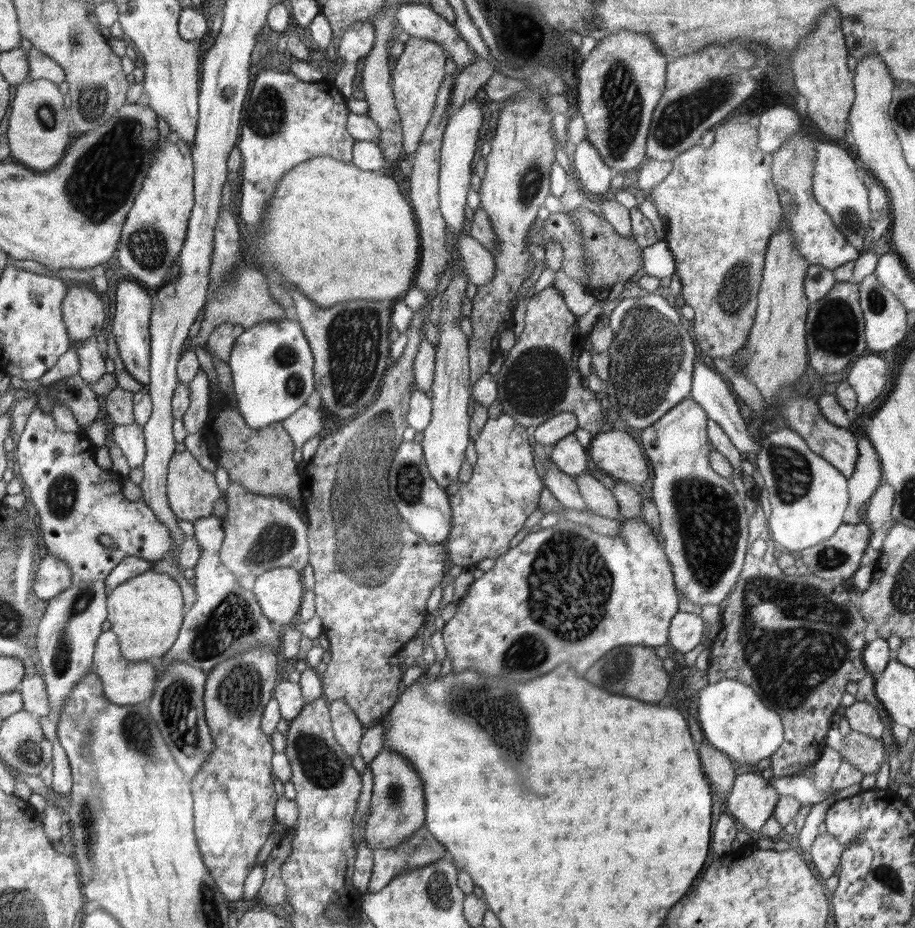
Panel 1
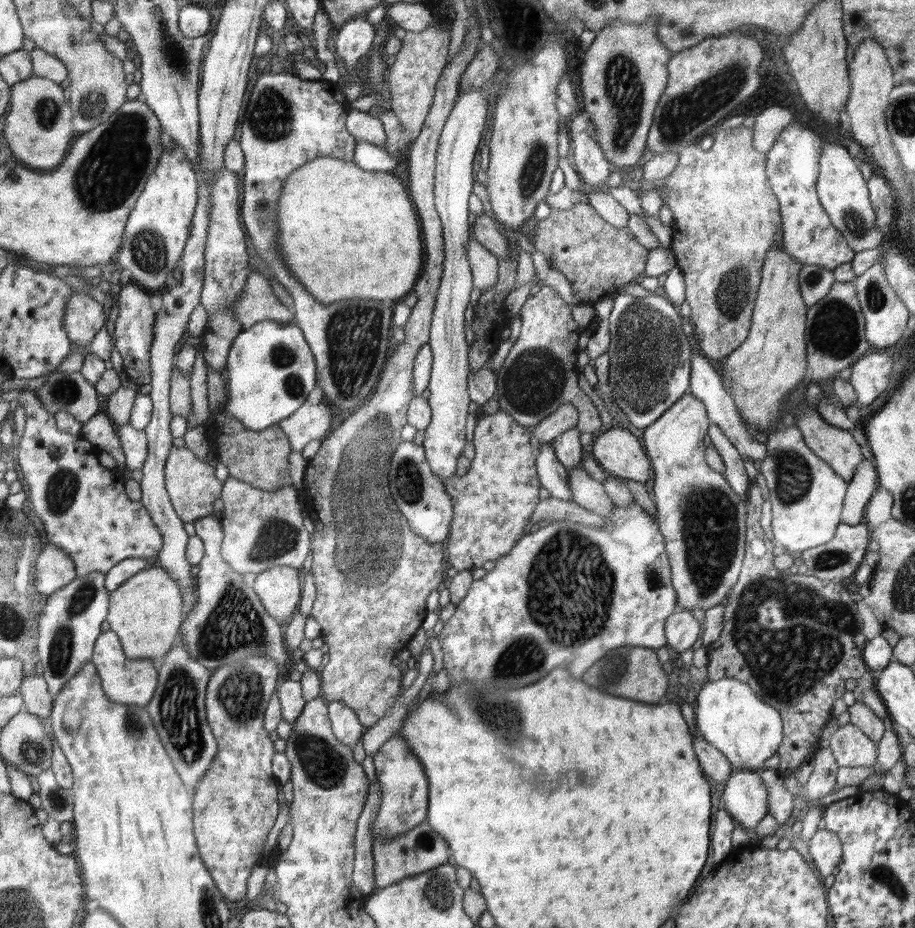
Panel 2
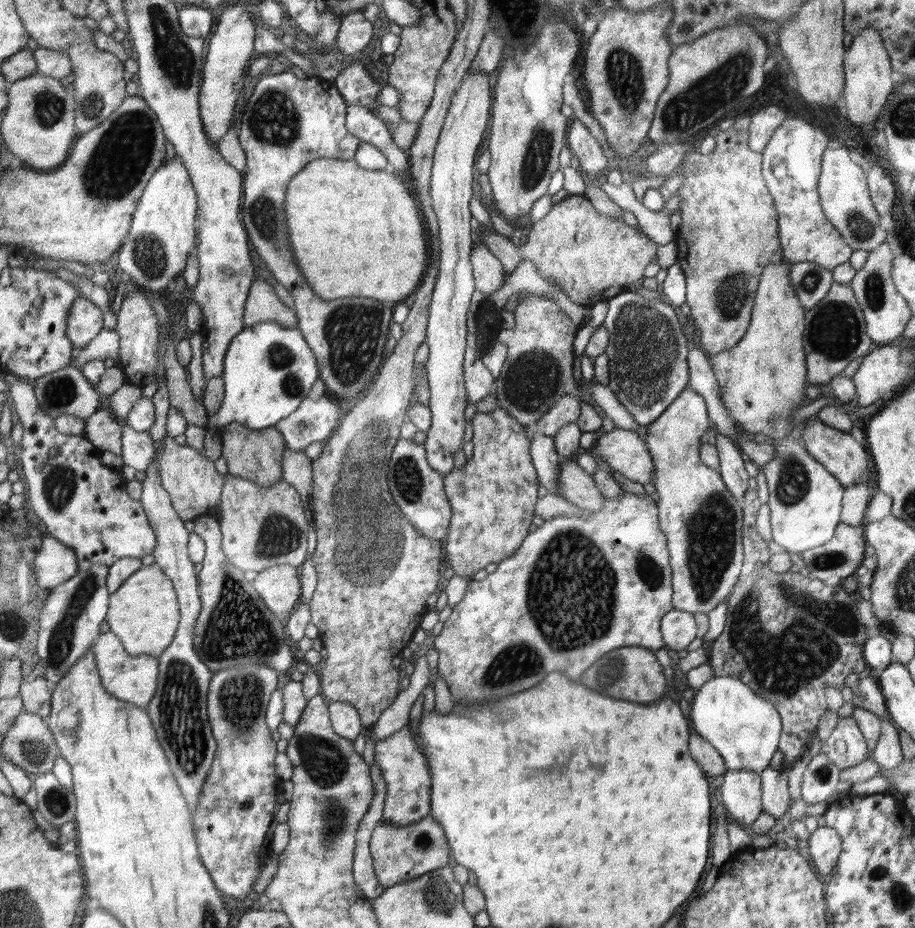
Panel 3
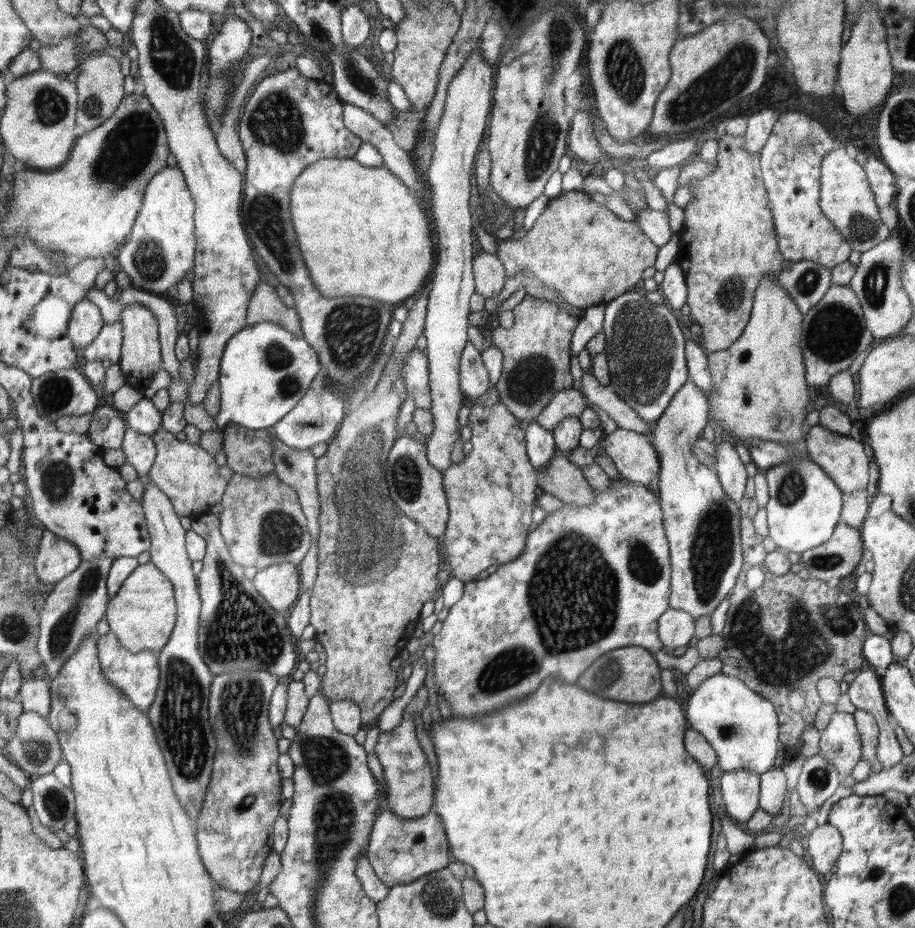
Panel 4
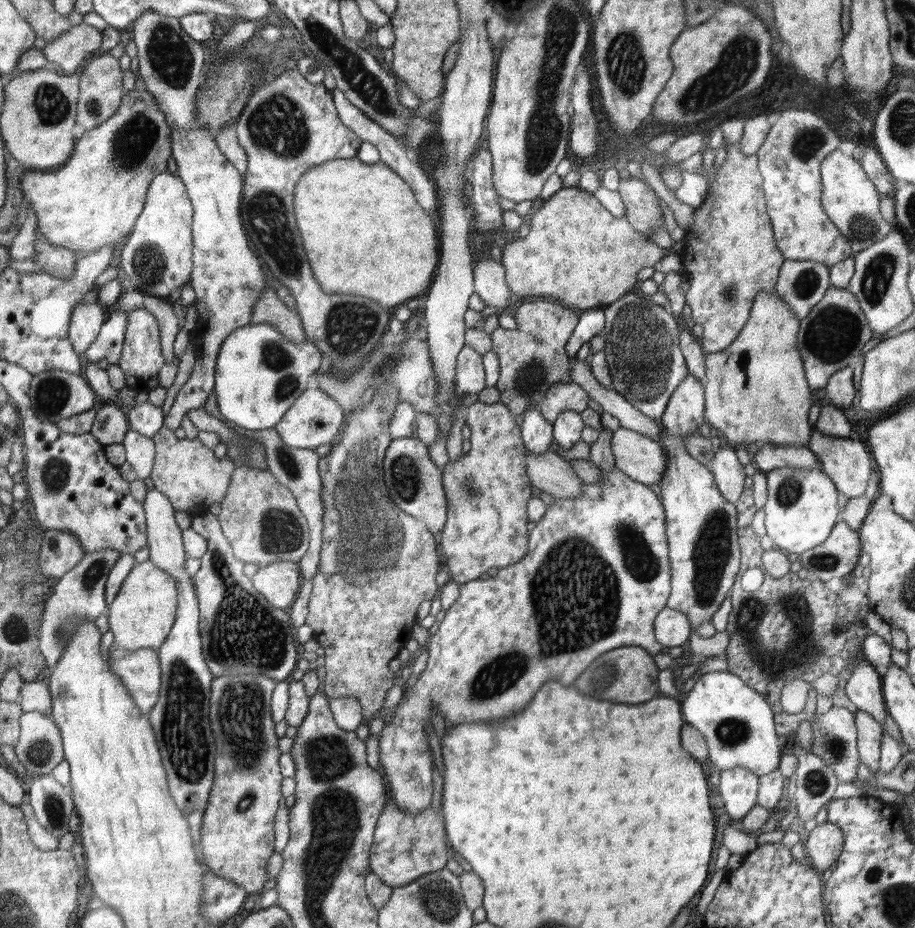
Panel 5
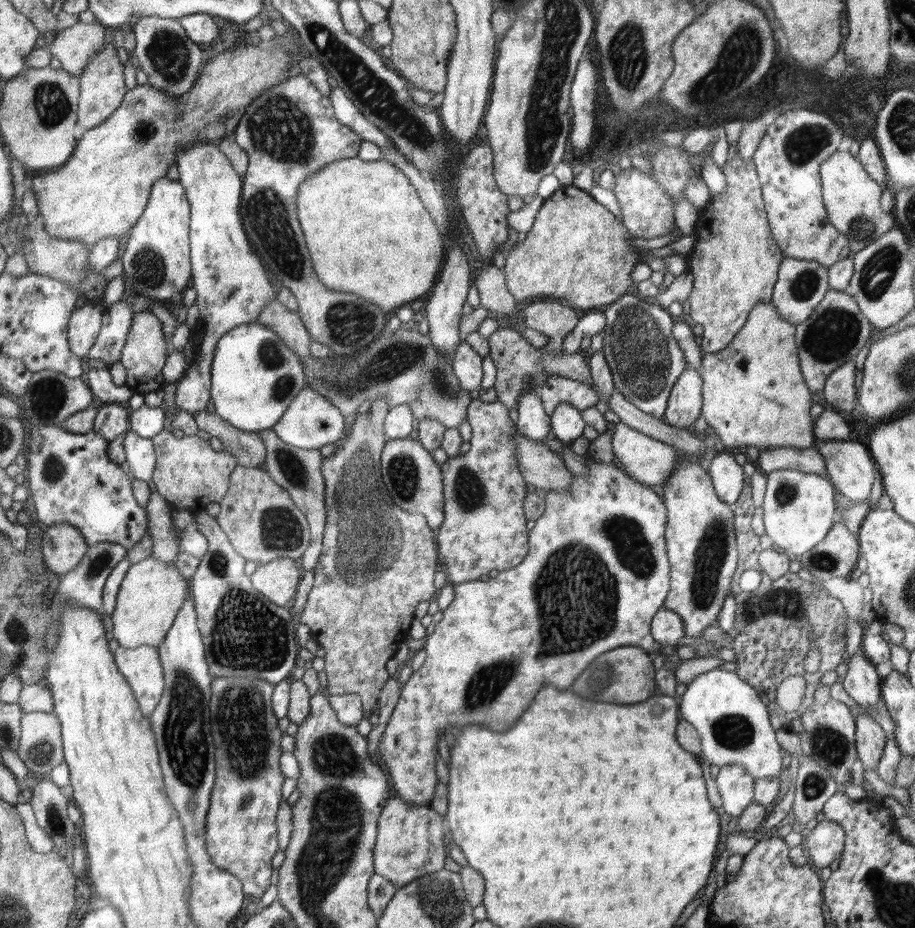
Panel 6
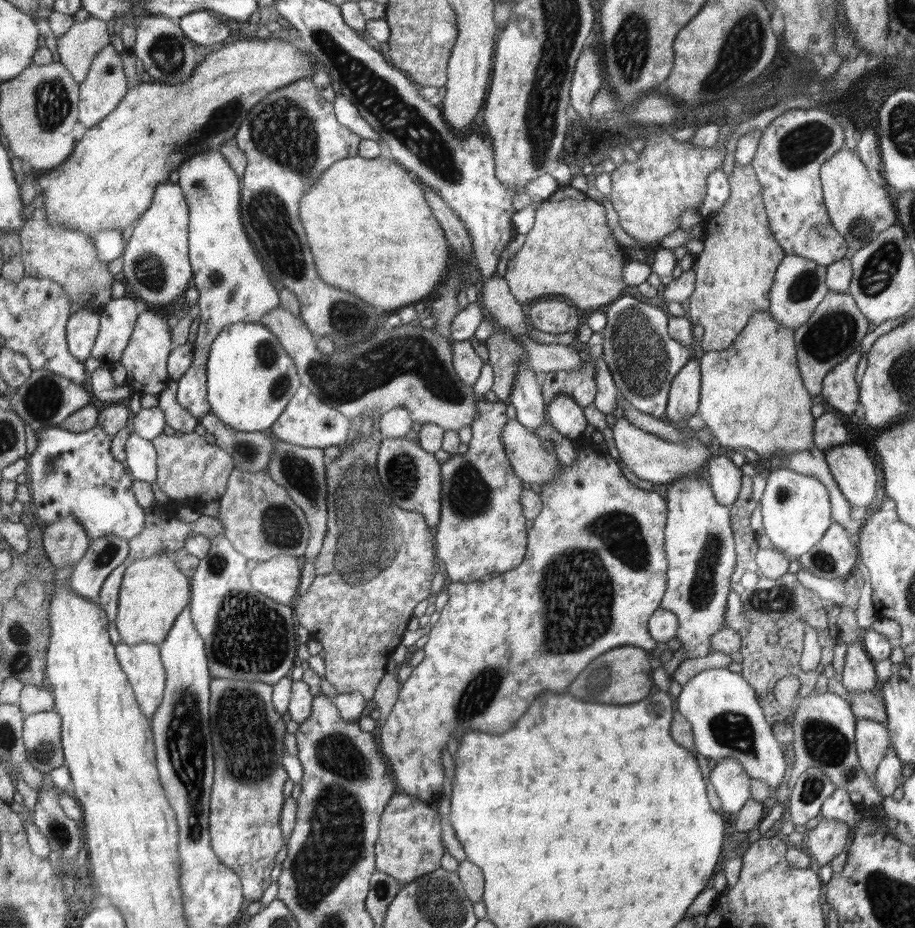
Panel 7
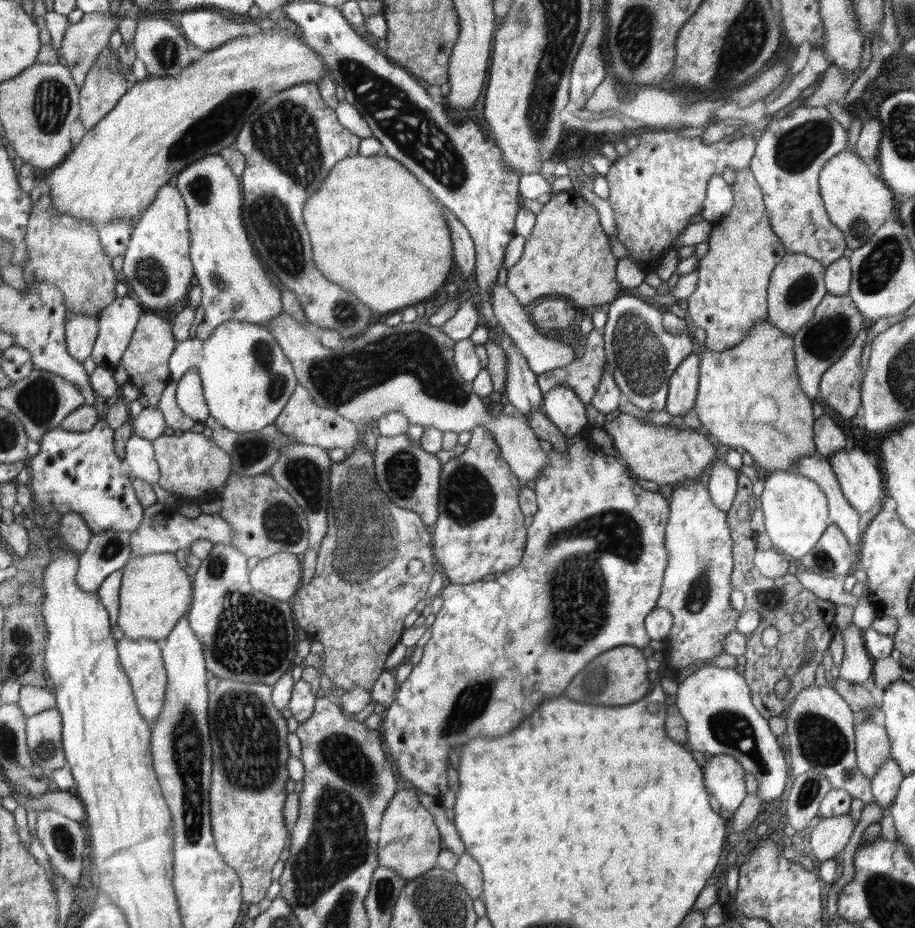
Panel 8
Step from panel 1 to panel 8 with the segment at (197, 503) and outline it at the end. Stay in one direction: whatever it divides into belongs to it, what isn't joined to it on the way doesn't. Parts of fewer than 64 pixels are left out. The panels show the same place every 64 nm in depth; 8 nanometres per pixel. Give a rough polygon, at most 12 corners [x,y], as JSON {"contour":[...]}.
{"contour":[[198,432],[151,442],[158,484],[204,502],[231,475],[226,451]]}

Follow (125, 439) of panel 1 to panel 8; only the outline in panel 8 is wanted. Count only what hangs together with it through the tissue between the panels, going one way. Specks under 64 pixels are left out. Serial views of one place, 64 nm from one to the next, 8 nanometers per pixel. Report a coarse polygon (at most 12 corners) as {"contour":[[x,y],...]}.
{"contour":[[133,435],[124,465],[133,479],[153,485],[160,469],[151,442]]}

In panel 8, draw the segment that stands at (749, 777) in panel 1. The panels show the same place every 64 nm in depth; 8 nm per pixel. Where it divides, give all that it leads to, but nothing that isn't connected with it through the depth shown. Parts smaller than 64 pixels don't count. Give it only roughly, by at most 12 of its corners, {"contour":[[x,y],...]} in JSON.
{"contour":[[727,754],[706,759],[703,779],[722,809],[747,794],[742,765]]}

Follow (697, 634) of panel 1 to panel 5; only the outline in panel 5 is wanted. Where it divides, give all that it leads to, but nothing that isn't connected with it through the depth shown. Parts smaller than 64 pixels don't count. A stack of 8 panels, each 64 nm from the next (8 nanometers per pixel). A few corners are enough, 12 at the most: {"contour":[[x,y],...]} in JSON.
{"contour":[[664,607],[654,619],[663,647],[682,647],[692,632],[686,614]]}

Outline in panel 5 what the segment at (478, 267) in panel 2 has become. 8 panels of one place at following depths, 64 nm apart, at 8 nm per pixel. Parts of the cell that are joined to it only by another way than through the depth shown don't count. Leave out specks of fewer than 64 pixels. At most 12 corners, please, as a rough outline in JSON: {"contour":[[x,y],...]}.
{"contour":[[482,258],[473,268],[475,294],[506,309],[511,291],[503,264]]}

